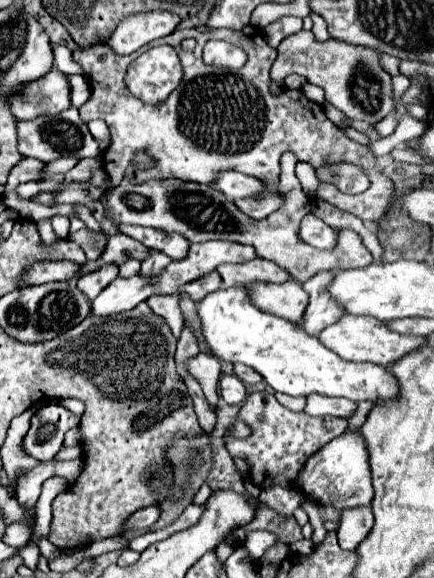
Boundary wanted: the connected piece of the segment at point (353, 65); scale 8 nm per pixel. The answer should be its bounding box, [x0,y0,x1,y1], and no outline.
[271,31,393,123]

